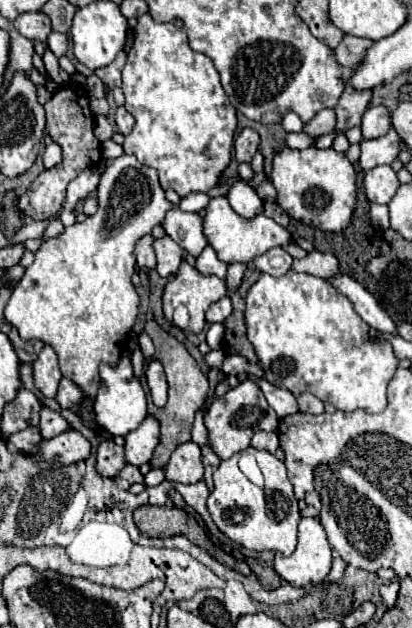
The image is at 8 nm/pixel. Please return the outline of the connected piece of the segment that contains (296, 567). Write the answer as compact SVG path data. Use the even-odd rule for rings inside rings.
M311 517L301 519L297 549L289 557L283 557L281 553L277 553L275 555L275 571L279 577L283 577L293 587L305 587L305 589L321 583L327 577L327 573L331 571L331 547L329 547L325 529L321 527L321 523L317 519L311 519Z

